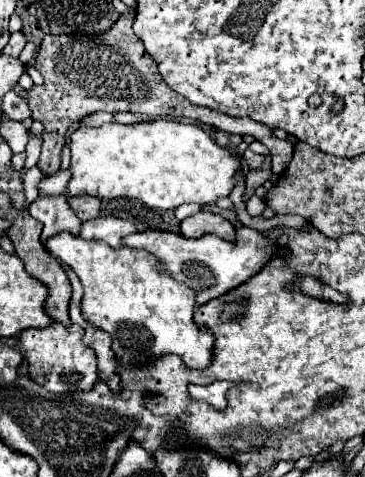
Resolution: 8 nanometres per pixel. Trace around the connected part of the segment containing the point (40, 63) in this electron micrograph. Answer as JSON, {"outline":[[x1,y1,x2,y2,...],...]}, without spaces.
{"outline":[[120,16,120,20,112,26,110,32,100,36,46,36,34,58,34,66,44,78,42,86,32,86,26,92,26,102,32,110,32,118,44,124,42,154,38,166,44,174,54,174,60,168,60,150,66,142,66,132,72,122,104,110,104,112,134,112,146,116,170,116,170,118,186,118,204,124,220,126,230,134,252,134,270,150,272,172,280,176,288,162,292,160,294,146,288,140,280,140,272,134,272,128,266,124,256,124,250,118,232,118,222,112,196,106,188,102,184,96,176,94,162,80,156,62,146,52,140,38,132,32,132,16]]}

